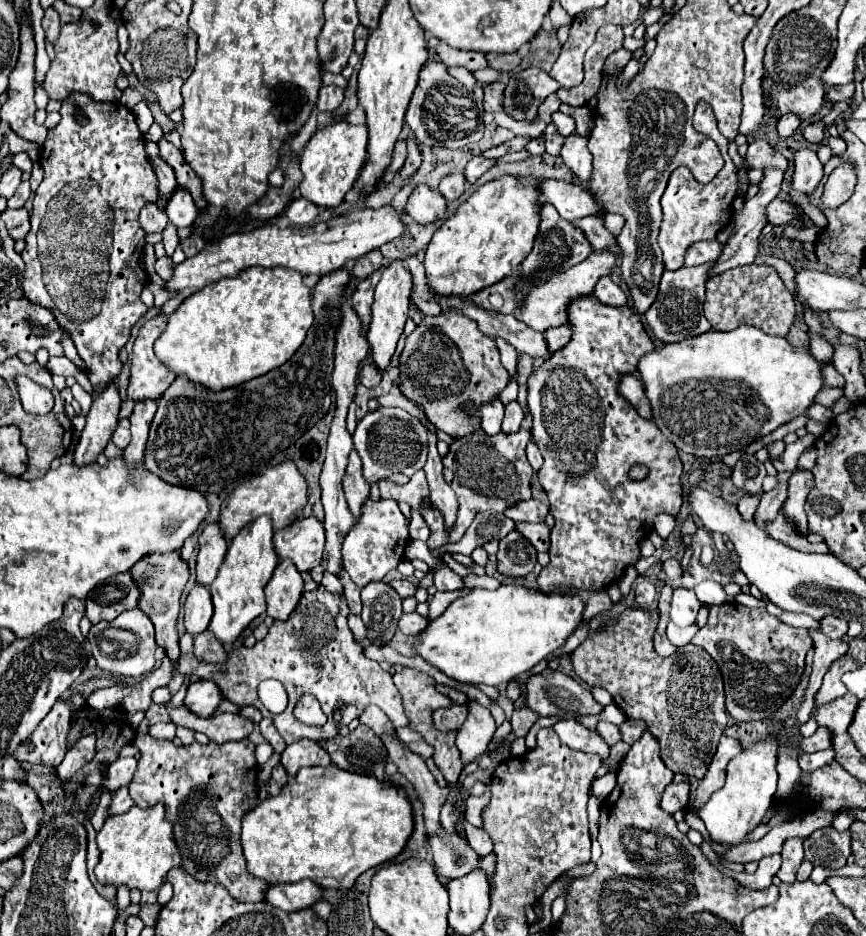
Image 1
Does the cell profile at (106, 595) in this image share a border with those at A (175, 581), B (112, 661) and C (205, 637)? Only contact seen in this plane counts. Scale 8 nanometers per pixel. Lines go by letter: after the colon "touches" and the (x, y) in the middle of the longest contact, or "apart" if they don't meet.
A: touches (137, 586)
B: touches (116, 616)
C: apart

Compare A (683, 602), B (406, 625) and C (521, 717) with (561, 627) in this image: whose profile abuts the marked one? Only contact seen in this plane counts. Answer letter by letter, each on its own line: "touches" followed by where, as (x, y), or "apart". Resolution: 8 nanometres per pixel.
A: apart
B: touches (423, 629)
C: apart

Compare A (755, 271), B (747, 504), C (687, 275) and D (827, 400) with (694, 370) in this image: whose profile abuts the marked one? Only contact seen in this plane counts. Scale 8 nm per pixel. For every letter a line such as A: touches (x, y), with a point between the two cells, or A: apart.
A: touches (751, 326)
B: apart
C: touches (689, 337)
D: touches (817, 393)

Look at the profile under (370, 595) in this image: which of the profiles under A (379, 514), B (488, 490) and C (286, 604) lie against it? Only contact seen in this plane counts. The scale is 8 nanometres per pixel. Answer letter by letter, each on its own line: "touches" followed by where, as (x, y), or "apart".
A: touches (372, 582)
B: apart
C: apart

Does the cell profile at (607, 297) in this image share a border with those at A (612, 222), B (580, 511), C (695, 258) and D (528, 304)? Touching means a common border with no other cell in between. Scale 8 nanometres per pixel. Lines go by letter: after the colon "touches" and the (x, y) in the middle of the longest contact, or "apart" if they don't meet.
A: apart
B: touches (607, 304)
C: apart
D: touches (597, 281)

